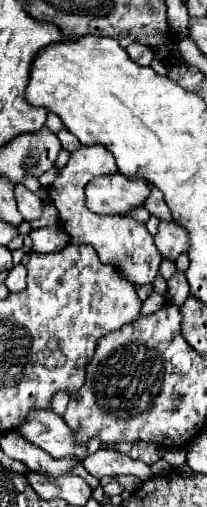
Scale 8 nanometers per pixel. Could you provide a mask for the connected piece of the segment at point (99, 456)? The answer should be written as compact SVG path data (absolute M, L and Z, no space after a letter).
M99 449L95 455L85 457L83 467L97 479L105 475L135 475L143 481L151 477L151 467L143 461L135 461L125 453L119 451L109 451L109 449Z

